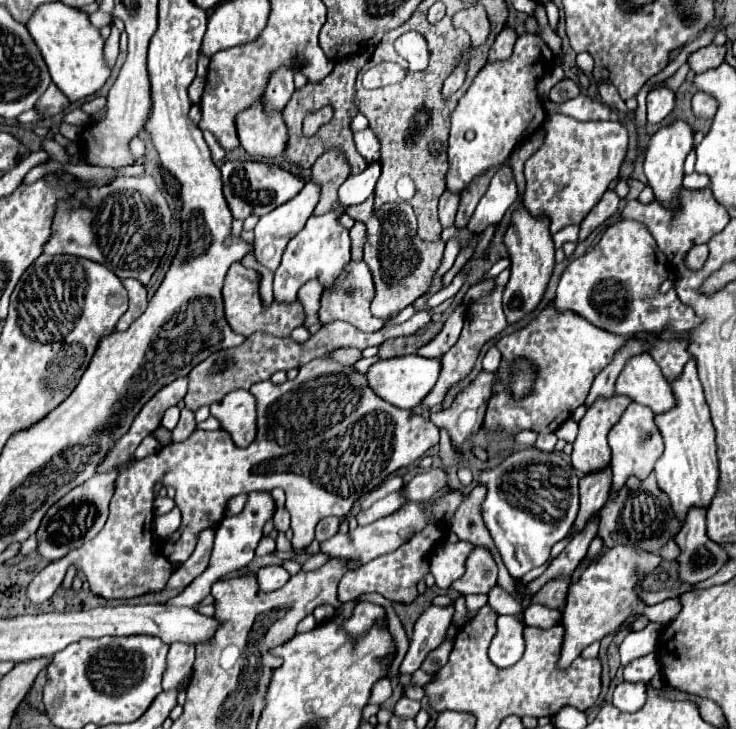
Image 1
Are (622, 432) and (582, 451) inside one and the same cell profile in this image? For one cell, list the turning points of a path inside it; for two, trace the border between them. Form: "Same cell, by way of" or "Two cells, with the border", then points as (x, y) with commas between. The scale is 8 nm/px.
Two cells, with the border (610, 468), (611, 450), (608, 444), (609, 433), (621, 420), (625, 409), (632, 402)

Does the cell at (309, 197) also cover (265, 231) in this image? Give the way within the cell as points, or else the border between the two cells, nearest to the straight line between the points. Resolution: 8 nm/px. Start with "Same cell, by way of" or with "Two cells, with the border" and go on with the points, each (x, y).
Same cell, by way of (291, 218)

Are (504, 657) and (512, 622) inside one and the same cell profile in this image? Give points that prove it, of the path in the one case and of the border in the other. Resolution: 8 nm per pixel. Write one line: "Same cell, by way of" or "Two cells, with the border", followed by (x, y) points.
Same cell, by way of (516, 650)

